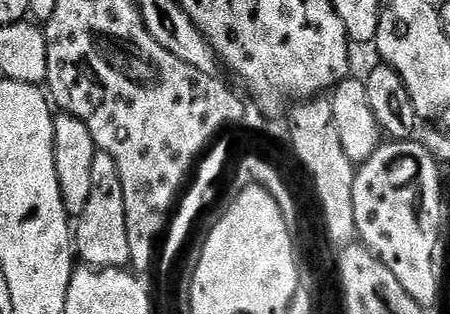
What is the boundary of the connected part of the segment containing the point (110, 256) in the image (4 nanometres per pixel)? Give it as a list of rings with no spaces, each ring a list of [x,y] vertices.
[[[103,151],[93,158],[94,185],[91,198],[75,224],[75,252],[90,268],[124,269],[131,258],[131,245],[127,242],[127,214],[123,198],[123,182],[117,164]]]

